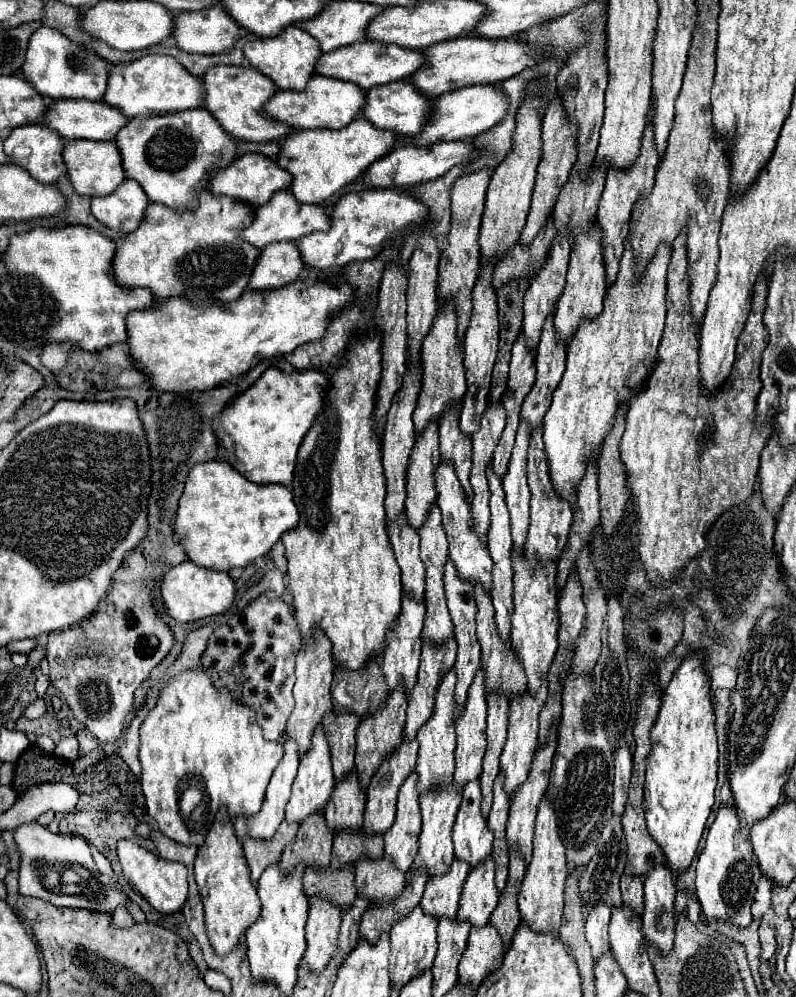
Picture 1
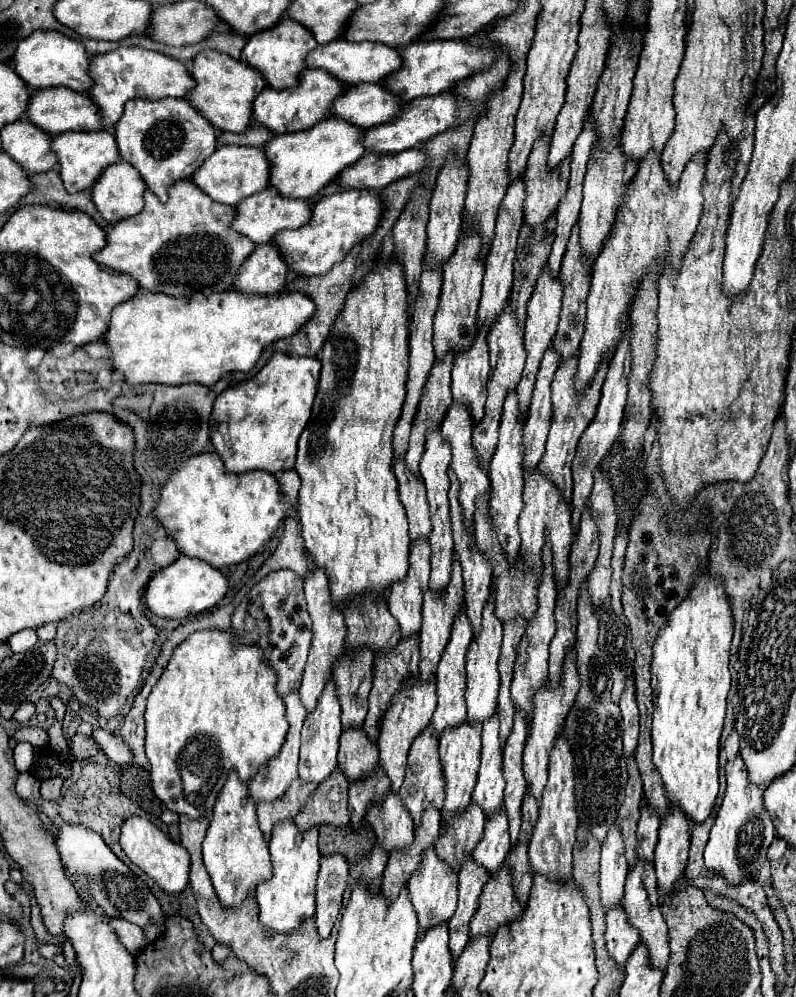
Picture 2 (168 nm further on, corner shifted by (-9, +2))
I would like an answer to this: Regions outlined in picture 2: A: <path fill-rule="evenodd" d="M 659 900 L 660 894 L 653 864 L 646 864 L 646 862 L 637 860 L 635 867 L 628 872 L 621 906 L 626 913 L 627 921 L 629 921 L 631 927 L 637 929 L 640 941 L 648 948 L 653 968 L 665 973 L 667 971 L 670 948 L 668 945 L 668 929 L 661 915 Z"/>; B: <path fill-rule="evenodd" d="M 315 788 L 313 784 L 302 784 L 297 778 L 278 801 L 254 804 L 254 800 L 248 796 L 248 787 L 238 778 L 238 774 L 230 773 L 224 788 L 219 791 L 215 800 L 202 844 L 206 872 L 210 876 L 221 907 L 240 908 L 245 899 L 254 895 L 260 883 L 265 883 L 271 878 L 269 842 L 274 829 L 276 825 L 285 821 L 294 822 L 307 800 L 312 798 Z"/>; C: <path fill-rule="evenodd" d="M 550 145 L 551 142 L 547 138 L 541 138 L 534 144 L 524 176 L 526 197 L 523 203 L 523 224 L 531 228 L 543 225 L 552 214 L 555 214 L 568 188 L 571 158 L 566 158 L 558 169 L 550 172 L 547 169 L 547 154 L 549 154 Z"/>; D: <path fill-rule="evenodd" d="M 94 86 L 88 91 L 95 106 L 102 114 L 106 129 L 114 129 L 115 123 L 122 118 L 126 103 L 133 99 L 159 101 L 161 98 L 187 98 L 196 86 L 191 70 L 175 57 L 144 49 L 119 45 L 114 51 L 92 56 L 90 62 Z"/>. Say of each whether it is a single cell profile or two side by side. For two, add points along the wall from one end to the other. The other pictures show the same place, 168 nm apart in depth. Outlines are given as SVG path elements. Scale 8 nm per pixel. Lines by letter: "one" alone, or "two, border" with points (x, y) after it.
A: one
B: two, border (257, 804), (255, 806), (256, 821), (263, 838), (268, 842)
C: one
D: one

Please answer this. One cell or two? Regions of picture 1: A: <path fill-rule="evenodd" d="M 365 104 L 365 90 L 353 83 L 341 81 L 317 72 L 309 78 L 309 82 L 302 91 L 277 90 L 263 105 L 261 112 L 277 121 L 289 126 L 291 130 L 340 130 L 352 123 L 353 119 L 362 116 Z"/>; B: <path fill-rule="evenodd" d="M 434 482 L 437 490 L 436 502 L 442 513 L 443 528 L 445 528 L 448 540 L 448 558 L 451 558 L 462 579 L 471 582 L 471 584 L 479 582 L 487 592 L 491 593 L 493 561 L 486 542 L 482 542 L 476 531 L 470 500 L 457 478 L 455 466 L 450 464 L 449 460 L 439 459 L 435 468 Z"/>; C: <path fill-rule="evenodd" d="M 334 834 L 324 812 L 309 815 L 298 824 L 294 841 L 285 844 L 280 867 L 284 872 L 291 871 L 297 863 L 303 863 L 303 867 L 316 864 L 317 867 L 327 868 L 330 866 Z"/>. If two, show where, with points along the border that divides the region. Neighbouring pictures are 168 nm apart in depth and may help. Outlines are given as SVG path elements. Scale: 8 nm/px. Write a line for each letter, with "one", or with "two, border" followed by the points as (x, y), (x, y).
A: one
B: one
C: one

